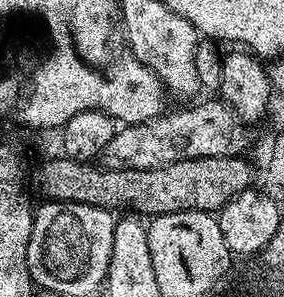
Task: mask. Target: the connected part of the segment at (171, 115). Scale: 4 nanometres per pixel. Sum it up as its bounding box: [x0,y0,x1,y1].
[100,97,249,171]

